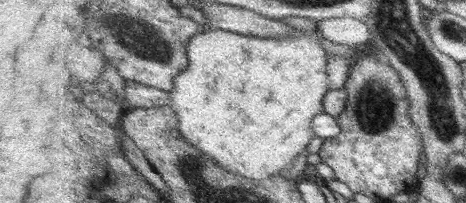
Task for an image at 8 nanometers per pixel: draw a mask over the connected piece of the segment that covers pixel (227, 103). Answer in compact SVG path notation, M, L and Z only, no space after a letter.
M209 28L189 43L190 67L176 78L171 106L178 112L183 136L229 172L267 180L293 166L315 140L316 116L326 112L324 102L332 90L330 56L324 41L302 31L293 36L259 37Z

